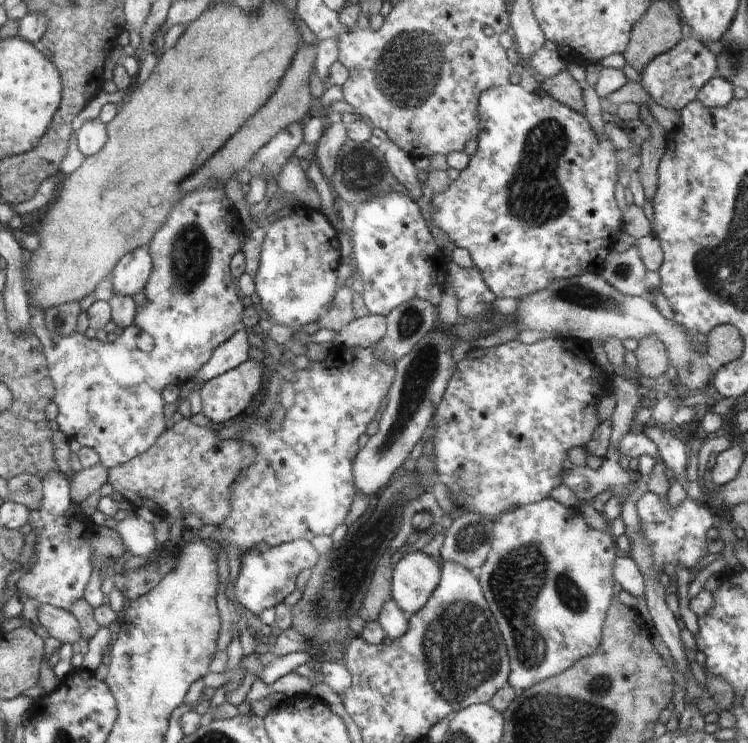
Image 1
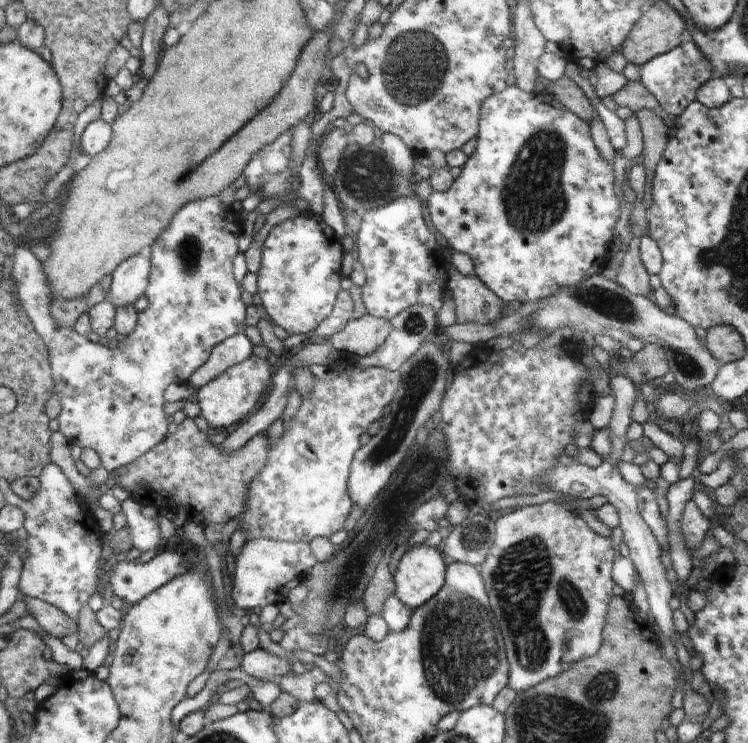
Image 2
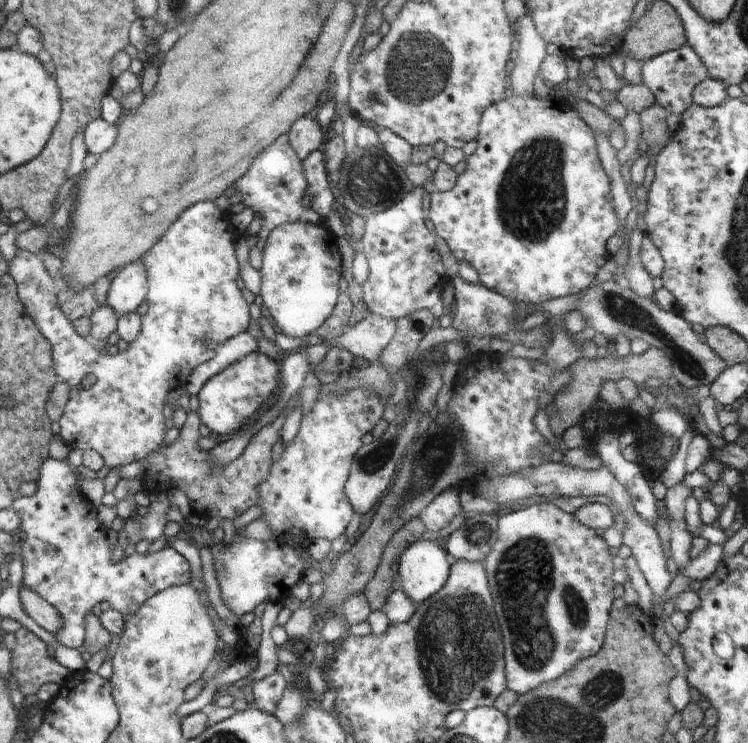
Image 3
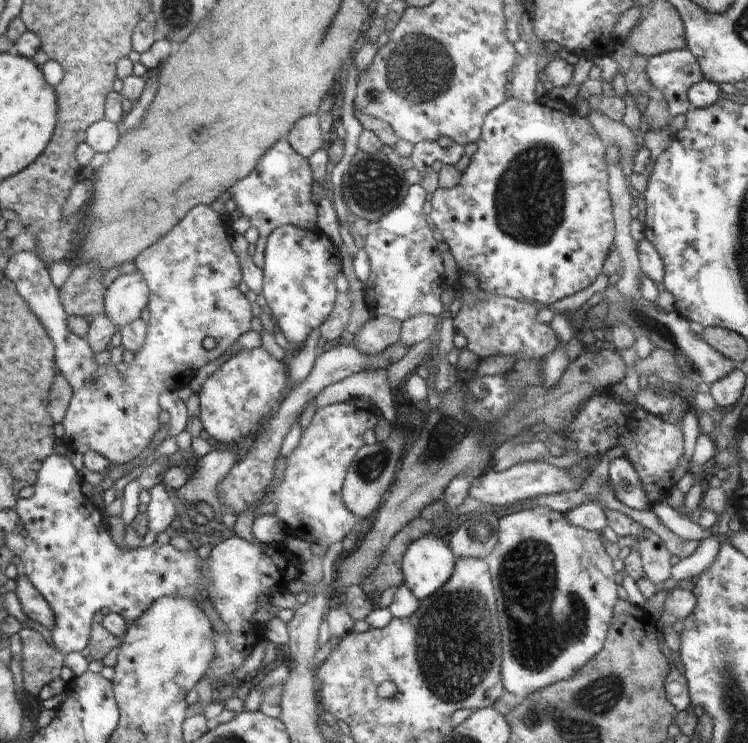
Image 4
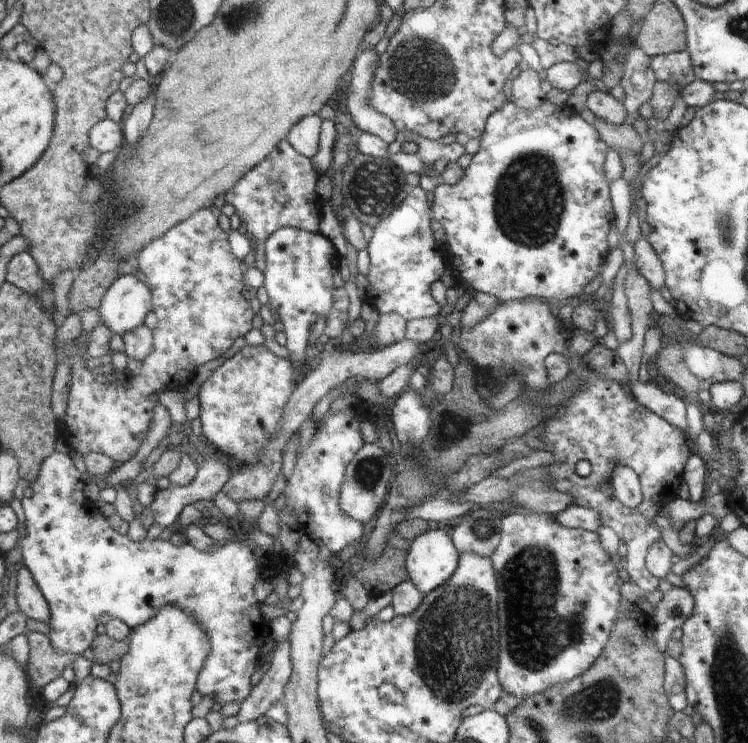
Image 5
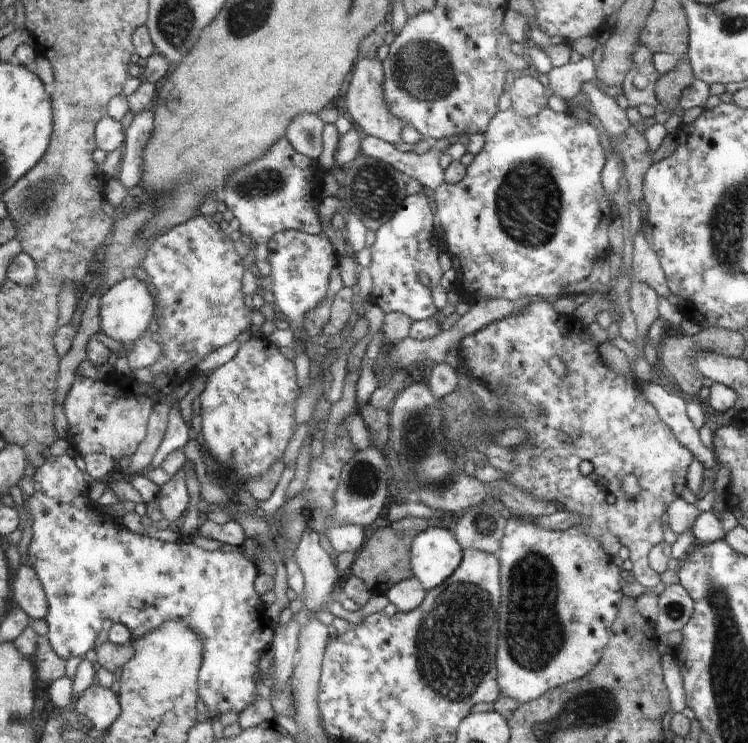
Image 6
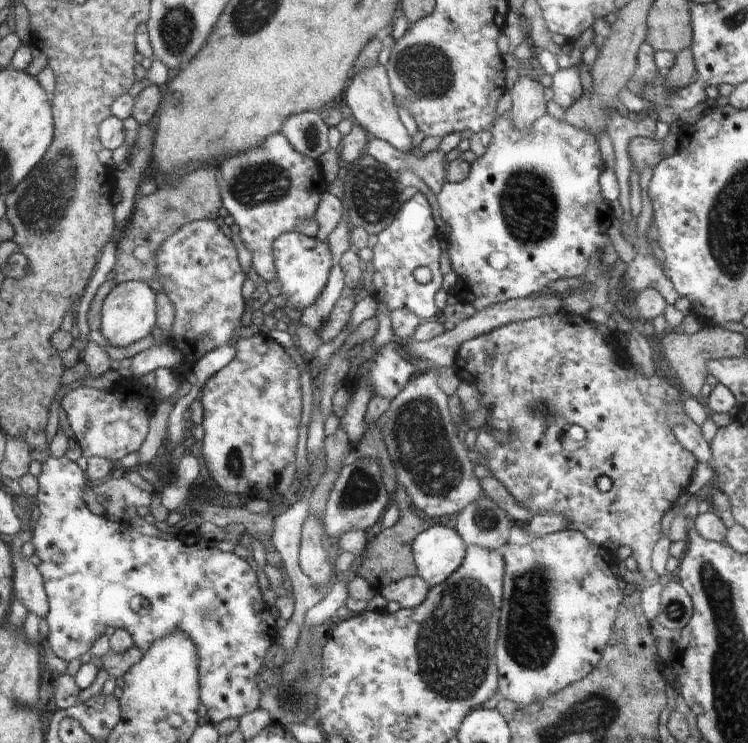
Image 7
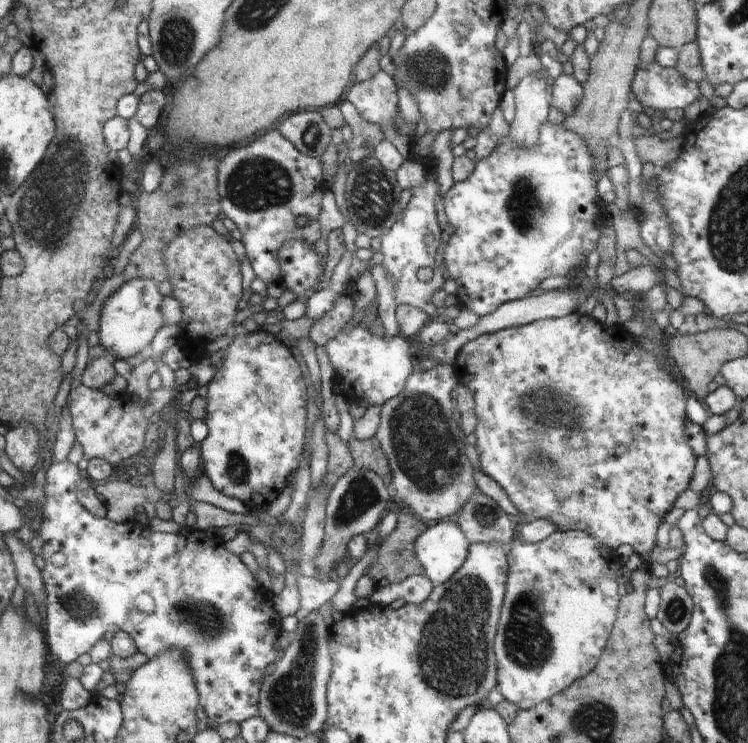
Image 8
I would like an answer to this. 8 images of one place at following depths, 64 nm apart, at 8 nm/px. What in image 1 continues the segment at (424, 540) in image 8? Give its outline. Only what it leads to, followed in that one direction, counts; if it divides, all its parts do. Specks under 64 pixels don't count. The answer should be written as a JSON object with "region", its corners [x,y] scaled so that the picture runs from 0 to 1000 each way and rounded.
{"region":[[[548,742],[527,754],[524,808],[543,829],[560,824],[588,786],[592,763],[580,748],[564,742]]]}

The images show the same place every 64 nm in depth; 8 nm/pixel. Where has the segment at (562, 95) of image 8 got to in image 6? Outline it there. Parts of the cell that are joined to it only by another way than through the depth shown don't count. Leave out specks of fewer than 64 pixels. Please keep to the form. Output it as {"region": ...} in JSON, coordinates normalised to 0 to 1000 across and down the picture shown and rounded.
{"region":[[[791,77],[779,78],[775,83],[762,83],[746,92],[738,90],[729,104],[729,112],[735,116],[741,127],[755,136],[767,131],[785,113],[797,114],[802,122],[821,132],[832,124],[830,116],[816,117],[798,106]]]}

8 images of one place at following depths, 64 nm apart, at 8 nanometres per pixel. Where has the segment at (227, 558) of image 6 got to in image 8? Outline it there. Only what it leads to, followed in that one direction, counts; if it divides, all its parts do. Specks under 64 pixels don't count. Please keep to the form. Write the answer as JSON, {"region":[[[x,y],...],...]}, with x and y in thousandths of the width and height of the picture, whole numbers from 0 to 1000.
{"region":[[[70,618],[61,639],[61,680],[57,684],[55,703],[49,705],[56,708],[53,721],[60,731],[57,735],[57,750],[60,751],[61,762],[57,766],[57,775],[63,787],[66,806],[61,813],[61,861],[64,861],[67,878],[75,882],[83,892],[94,896],[103,891],[107,883],[120,879],[144,851],[158,852],[159,849],[168,851],[176,859],[182,873],[191,879],[197,887],[206,887],[218,876],[225,876],[226,873],[241,873],[247,887],[251,883],[258,911],[262,913],[262,923],[266,926],[267,950],[273,954],[275,966],[282,976],[324,974],[332,966],[341,965],[346,960],[348,933],[350,933],[350,919],[354,915],[353,907],[358,906],[356,899],[369,886],[370,880],[370,878],[366,878],[364,867],[369,864],[372,851],[376,851],[376,830],[369,825],[362,805],[356,805],[350,799],[349,786],[342,783],[342,778],[329,764],[329,759],[324,759],[321,748],[301,742],[299,727],[290,717],[283,717],[278,721],[278,725],[265,728],[265,719],[250,719],[249,715],[231,719],[207,716],[198,707],[190,707],[182,703],[180,699],[166,704],[155,704],[144,694],[128,697],[118,684],[112,684],[107,678],[107,670],[104,670],[104,659],[102,657],[104,657],[107,645],[111,643],[110,638],[111,634],[107,633],[107,627],[96,624],[94,619],[79,622]]]}

